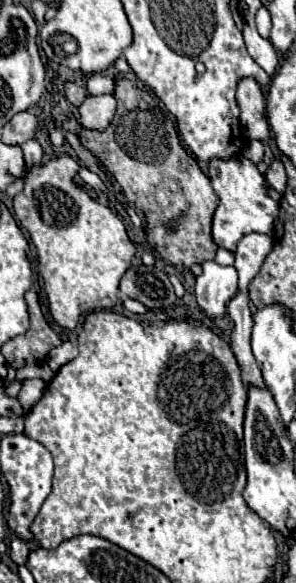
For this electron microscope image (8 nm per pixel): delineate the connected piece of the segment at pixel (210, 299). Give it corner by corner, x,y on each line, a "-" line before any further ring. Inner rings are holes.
213,261
203,263
203,273
195,281
197,305
207,313
209,319
221,319
231,297
237,293
237,271
235,267
221,267

